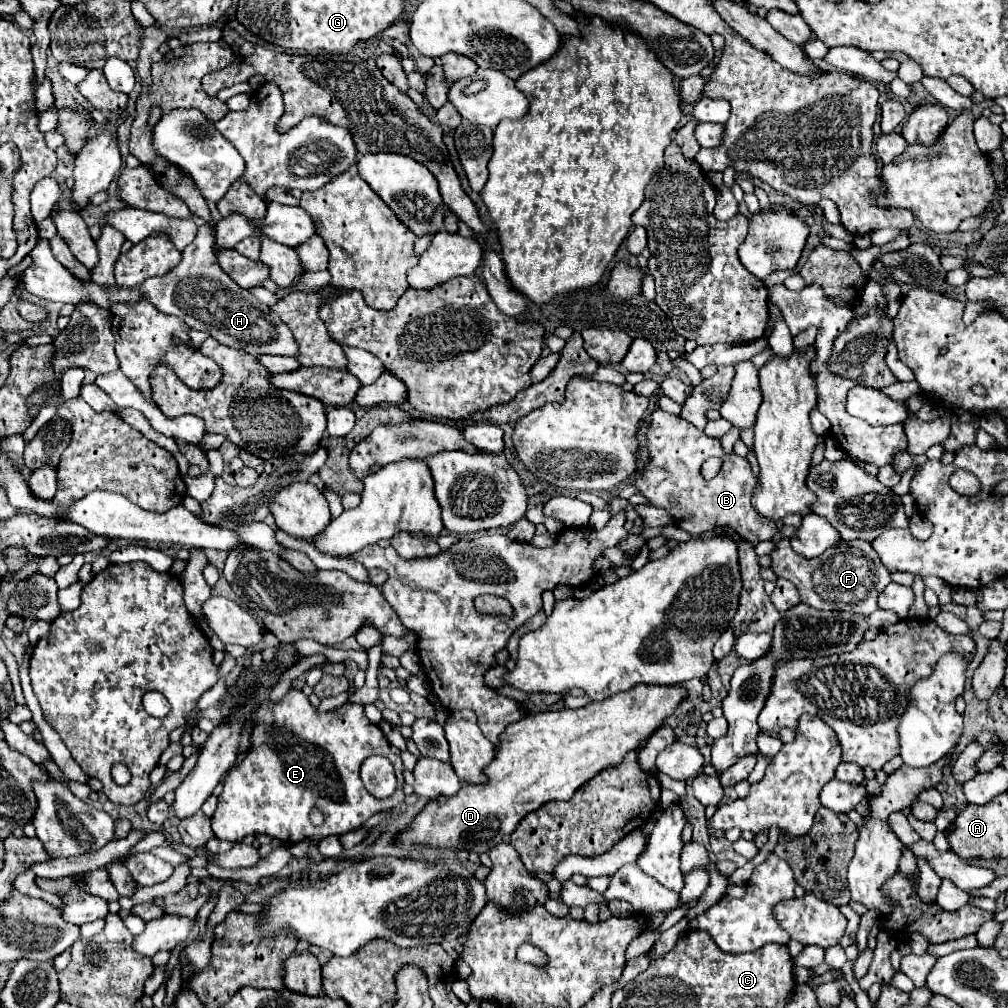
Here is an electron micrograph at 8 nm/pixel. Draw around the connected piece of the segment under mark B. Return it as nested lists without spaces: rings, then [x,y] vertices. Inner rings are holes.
[[[662,409],[652,413],[646,437],[652,461],[646,465],[634,485],[654,507],[666,509],[680,529],[688,531],[690,535],[702,535],[714,527],[732,527],[754,545],[774,537],[776,523],[762,521],[762,517],[752,509],[752,493],[756,491],[758,477],[752,473],[748,459],[726,455],[718,439],[706,437],[704,431],[696,429],[692,423],[664,413]],[[710,457],[722,457],[724,463],[712,481],[704,481],[700,467]]]

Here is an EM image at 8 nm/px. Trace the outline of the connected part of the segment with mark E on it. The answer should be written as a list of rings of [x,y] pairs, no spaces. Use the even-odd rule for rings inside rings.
[[[290,689],[284,699],[272,703],[262,701],[260,709],[252,713],[252,733],[250,733],[250,749],[246,759],[234,765],[224,777],[224,791],[218,797],[216,813],[212,815],[212,831],[218,839],[238,843],[246,835],[270,835],[278,837],[282,843],[298,843],[304,839],[322,839],[328,835],[348,833],[354,827],[360,827],[372,815],[398,807],[404,801],[404,777],[402,777],[402,759],[390,751],[390,745],[384,733],[366,719],[362,705],[346,703],[338,707],[338,711],[318,711],[310,705],[308,697],[300,689]],[[370,755],[382,755],[392,761],[396,769],[396,791],[388,799],[372,797],[360,779],[360,765]],[[318,809],[324,815],[324,823],[314,827],[310,821],[310,811]]]

